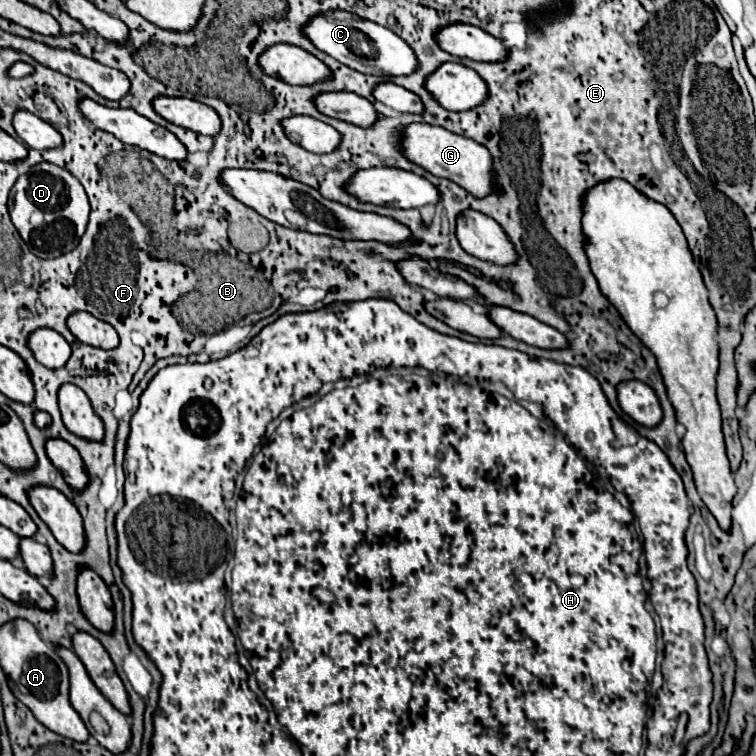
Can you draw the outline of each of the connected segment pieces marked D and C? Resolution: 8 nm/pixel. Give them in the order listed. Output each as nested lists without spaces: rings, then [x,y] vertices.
[[[40,163],[34,173],[22,175],[8,199],[8,211],[14,227],[40,259],[54,259],[72,251],[86,231],[90,203],[82,183],[66,169],[52,163]]]
[[[330,11],[320,17],[314,17],[308,25],[302,27],[302,31],[320,51],[328,53],[330,57],[338,59],[340,63],[360,73],[398,77],[398,75],[410,75],[420,67],[414,49],[402,37],[398,37],[388,27],[382,27],[348,11]]]

